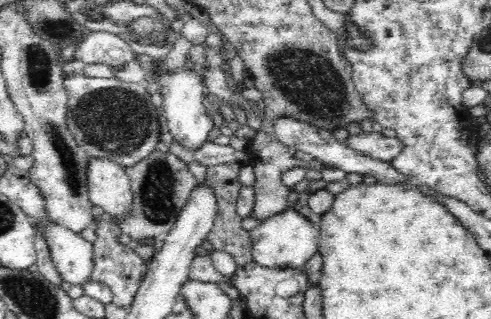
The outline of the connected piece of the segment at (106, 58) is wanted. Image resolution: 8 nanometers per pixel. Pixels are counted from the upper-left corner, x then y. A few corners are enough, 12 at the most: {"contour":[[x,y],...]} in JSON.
{"contour":[[92,31],[74,59],[121,69],[137,55],[122,38]]}

